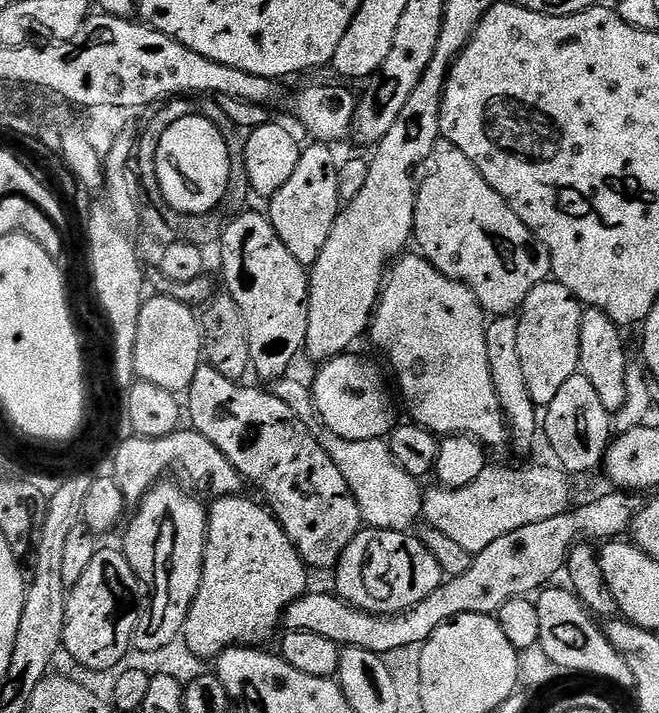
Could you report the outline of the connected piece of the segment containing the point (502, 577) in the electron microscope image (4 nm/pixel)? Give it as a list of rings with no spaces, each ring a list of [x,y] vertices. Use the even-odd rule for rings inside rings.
[[[608,490],[601,500],[573,507],[546,522],[522,526],[498,542],[490,542],[486,550],[475,553],[470,570],[445,579],[422,602],[406,612],[393,616],[375,616],[348,604],[340,596],[328,592],[309,590],[284,611],[282,624],[289,632],[313,632],[330,638],[330,642],[344,648],[361,648],[387,657],[388,652],[402,648],[422,646],[446,622],[466,614],[490,616],[499,613],[500,607],[519,596],[528,598],[551,585],[556,575],[565,571],[568,556],[580,541],[612,542],[631,529],[634,518],[640,513],[642,500],[639,495],[619,490]]]

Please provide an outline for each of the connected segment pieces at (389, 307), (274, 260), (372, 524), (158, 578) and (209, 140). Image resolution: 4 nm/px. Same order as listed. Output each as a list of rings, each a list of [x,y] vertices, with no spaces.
[[[404,254],[391,265],[384,281],[383,289],[380,293],[380,300],[376,303],[376,312],[372,315],[370,325],[370,337],[372,344],[388,359],[390,367],[396,371],[396,380],[400,383],[400,392],[404,395],[404,400],[408,403],[408,408],[412,411],[411,419],[419,424],[422,428],[427,428],[429,432],[436,433],[437,437],[446,436],[473,436],[485,446],[491,444],[500,444],[503,440],[509,439],[508,422],[504,418],[504,411],[500,408],[500,399],[494,390],[494,378],[490,378],[490,358],[486,358],[486,313],[481,308],[478,298],[470,291],[465,284],[460,284],[456,280],[451,280],[444,276],[438,269],[433,266],[429,260],[424,259],[423,255],[408,256]]]
[[[244,212],[237,220],[229,219],[223,231],[223,236],[220,240],[218,258],[224,263],[224,284],[227,295],[234,298],[234,302],[238,302],[238,310],[242,310],[242,314],[246,317],[248,329],[250,330],[250,358],[252,359],[251,371],[257,372],[264,380],[275,382],[289,375],[288,367],[296,360],[296,355],[305,351],[304,343],[306,342],[306,326],[308,325],[308,277],[305,265],[298,262],[298,258],[294,258],[294,254],[290,254],[290,250],[286,250],[286,246],[282,242],[282,238],[278,238],[278,234],[274,230],[272,221],[267,215],[256,212]]]
[[[327,430],[321,431],[318,437],[322,449],[326,450],[334,465],[338,466],[342,478],[346,478],[346,486],[350,486],[360,507],[361,521],[367,527],[395,532],[408,532],[417,527],[416,519],[419,521],[424,511],[421,481],[406,474],[406,470],[398,466],[392,445],[387,439],[347,441]]]
[[[161,482],[144,495],[135,509],[136,517],[129,519],[128,533],[124,536],[122,551],[129,566],[134,570],[141,589],[145,588],[144,600],[139,601],[140,617],[136,623],[135,647],[144,652],[156,652],[164,648],[184,630],[190,606],[200,589],[200,579],[204,573],[204,547],[208,541],[208,508],[195,500],[191,491],[183,492],[176,484]]]
[[[184,114],[174,122],[158,145],[157,152],[158,186],[161,187],[169,209],[184,212],[186,215],[206,215],[216,212],[219,204],[225,203],[230,191],[228,183],[232,180],[232,156],[228,153],[228,144],[220,133],[220,128],[212,120],[204,116],[189,116]]]

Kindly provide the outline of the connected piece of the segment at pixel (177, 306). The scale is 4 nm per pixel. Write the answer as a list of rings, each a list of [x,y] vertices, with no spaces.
[[[156,296],[141,306],[141,316],[138,318],[137,346],[134,347],[134,362],[136,375],[141,380],[154,386],[162,386],[162,390],[170,390],[177,394],[187,393],[194,382],[194,374],[202,366],[202,324],[191,307],[178,302],[172,297]]]

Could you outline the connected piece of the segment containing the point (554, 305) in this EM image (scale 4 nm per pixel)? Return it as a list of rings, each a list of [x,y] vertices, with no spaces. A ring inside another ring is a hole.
[[[549,278],[544,283],[534,286],[530,294],[526,294],[526,302],[518,313],[518,355],[522,358],[522,370],[526,374],[526,390],[530,390],[530,398],[538,406],[547,406],[554,402],[558,390],[566,386],[571,376],[577,375],[580,366],[580,331],[585,309],[566,286],[562,286],[556,279]]]

